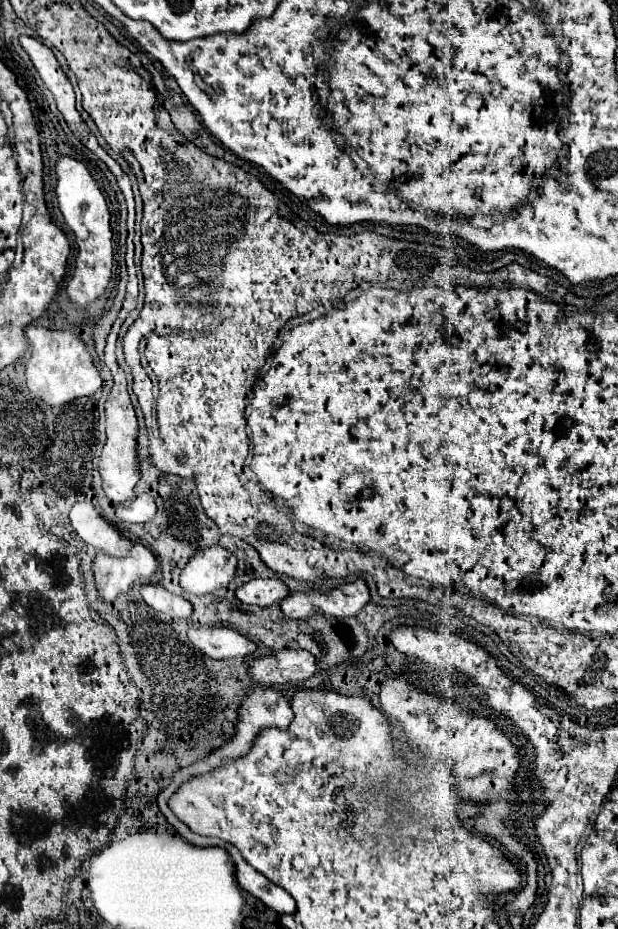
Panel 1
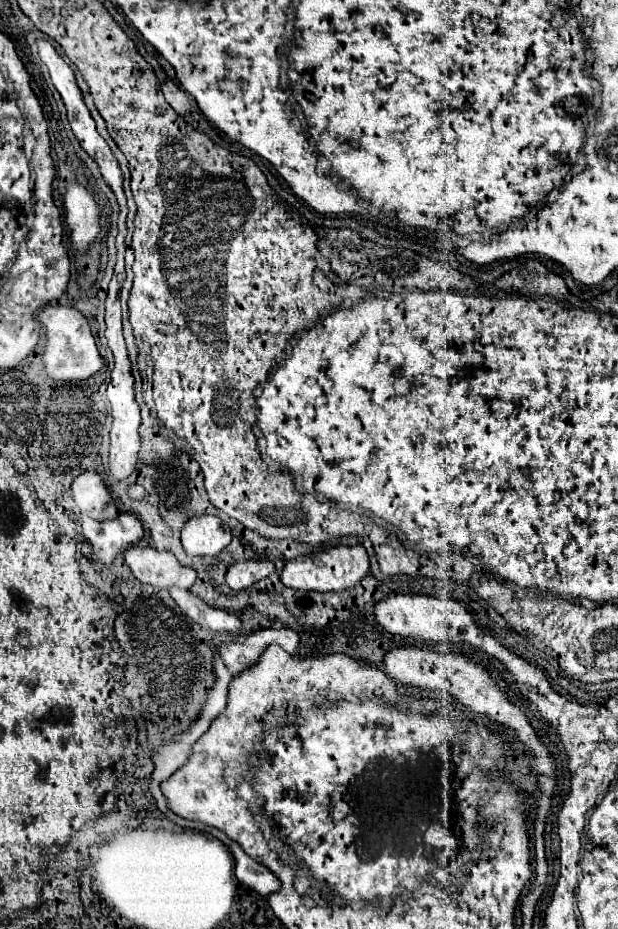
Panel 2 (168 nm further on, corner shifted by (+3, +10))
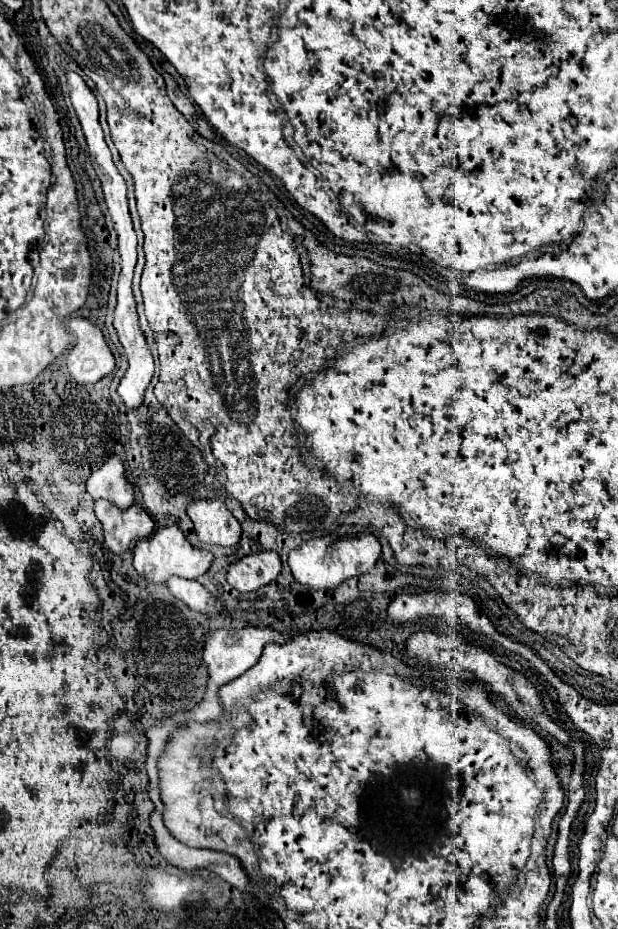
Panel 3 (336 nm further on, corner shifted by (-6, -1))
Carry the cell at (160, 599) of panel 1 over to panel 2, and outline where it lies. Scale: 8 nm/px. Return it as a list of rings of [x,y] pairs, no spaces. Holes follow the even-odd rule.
[[[131,547],[125,551],[125,561],[131,567],[135,579],[145,585],[163,589],[191,589],[191,585],[195,583],[195,571],[191,567],[181,567],[175,555],[167,551],[155,551],[151,547]]]

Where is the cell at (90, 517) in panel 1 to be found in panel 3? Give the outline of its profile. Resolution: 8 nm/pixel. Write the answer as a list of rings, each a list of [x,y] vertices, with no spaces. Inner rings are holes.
[[[112,454],[86,482],[86,488],[94,500],[110,500],[120,508],[128,508],[134,502],[134,486],[126,478],[124,464],[118,454]]]

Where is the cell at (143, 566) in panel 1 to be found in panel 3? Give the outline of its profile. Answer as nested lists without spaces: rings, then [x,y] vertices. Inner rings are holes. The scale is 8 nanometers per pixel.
[[[98,500],[94,512],[104,526],[104,546],[114,554],[122,554],[128,550],[132,540],[148,538],[154,530],[154,522],[148,512],[136,504],[122,510],[112,502]]]

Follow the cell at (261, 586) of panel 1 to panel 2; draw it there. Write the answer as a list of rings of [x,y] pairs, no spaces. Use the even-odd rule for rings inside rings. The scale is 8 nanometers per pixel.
[[[237,561],[235,565],[229,567],[225,579],[233,591],[241,591],[269,577],[273,571],[275,571],[275,565],[271,561]]]

